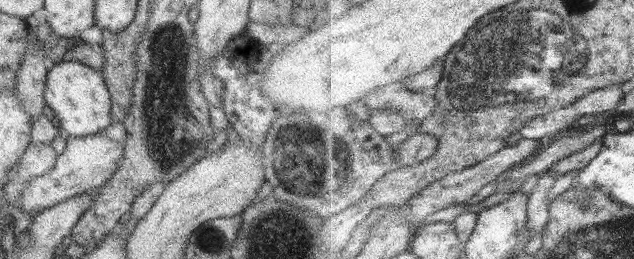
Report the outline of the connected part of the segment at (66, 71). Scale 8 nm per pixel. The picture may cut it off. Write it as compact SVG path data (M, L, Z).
M63 60L48 70L44 101L55 113L55 122L70 137L104 134L111 120L111 97L104 83L102 71L82 62Z

